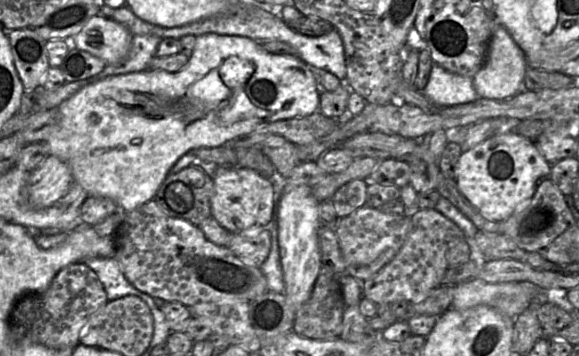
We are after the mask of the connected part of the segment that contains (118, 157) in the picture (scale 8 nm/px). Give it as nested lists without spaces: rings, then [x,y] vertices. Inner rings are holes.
[[[203,34],[196,36],[188,64],[176,73],[147,69],[140,72],[109,76],[82,87],[58,106],[59,121],[42,143],[47,146],[49,155],[56,156],[68,165],[73,182],[81,185],[88,196],[109,198],[117,204],[120,210],[127,212],[153,200],[159,187],[168,176],[171,167],[180,157],[191,150],[201,147],[215,148],[224,145],[241,135],[250,133],[261,123],[311,115],[319,109],[320,94],[321,88],[316,73],[299,57],[271,54],[261,44],[242,36]]]

